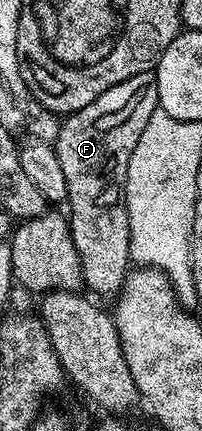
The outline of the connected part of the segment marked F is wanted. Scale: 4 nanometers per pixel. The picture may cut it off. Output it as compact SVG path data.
M136 74L136 78L120 82L112 90L104 90L96 102L84 106L84 110L69 113L58 125L56 151L60 170L66 175L65 203L74 207L72 231L76 250L82 256L82 278L95 297L117 297L123 283L131 271L130 219L124 199L124 185L128 174L130 152L136 150L136 138L140 135L146 120L158 108L158 81L147 74Z

